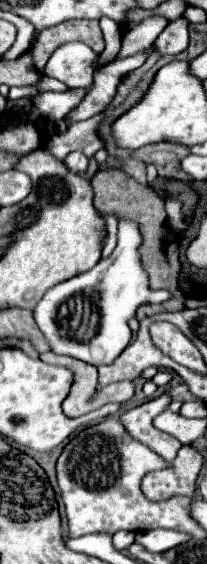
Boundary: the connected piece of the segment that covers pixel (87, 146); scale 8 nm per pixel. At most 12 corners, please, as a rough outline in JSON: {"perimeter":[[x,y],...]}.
{"perimeter":[[105,114],[69,124],[67,132],[47,140],[59,160],[73,150],[91,158],[105,146],[99,136]]}

